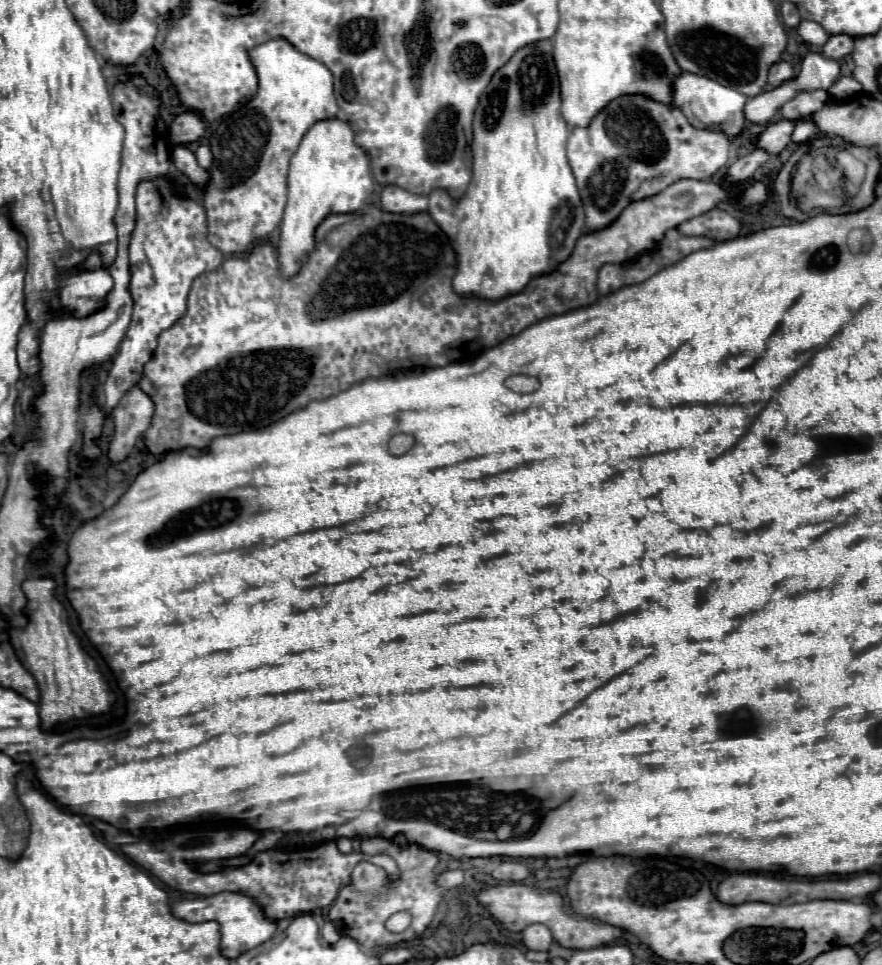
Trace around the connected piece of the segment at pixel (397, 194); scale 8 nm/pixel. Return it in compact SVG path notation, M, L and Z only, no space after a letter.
M385 185L381 191L381 205L385 211L409 215L409 213L427 211L427 197L415 195L415 193L405 191L397 185Z

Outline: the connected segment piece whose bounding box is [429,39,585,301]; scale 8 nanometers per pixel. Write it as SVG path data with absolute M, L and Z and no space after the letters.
M541 39L517 49L483 91L473 119L473 177L467 195L463 193L463 197L453 199L445 189L433 189L429 193L429 213L449 235L457 251L453 289L461 295L473 293L475 297L489 297L495 301L509 293L517 293L517 289L529 283L529 277L549 273L565 261L577 237L583 233L585 213L565 155L569 127L561 117L559 79L551 51L551 39Z

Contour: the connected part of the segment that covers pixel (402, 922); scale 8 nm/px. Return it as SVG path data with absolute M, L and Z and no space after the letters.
M401 911L401 913L395 913L393 917L387 919L387 929L391 933L403 933L409 927L409 923L411 923L411 915Z

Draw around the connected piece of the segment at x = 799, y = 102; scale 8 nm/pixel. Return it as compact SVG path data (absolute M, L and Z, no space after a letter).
M813 91L813 93L799 93L793 101L785 103L781 107L783 119L789 121L799 121L807 115L813 115L817 109L821 109L829 99L827 91Z

